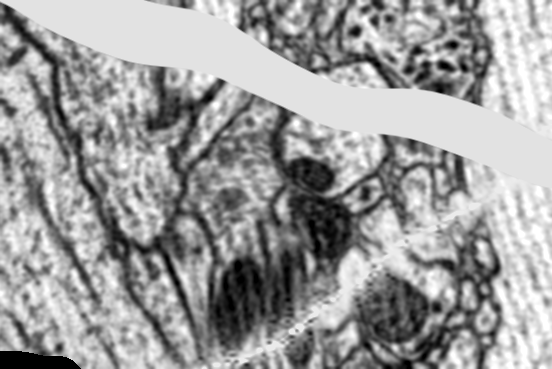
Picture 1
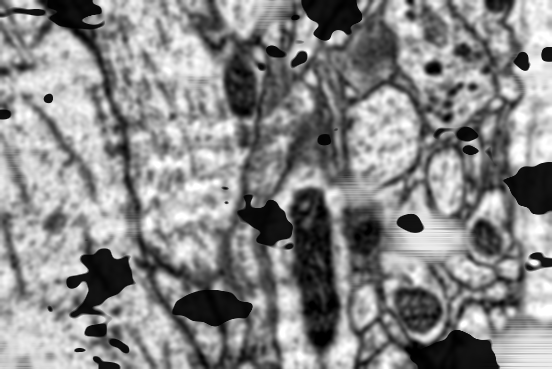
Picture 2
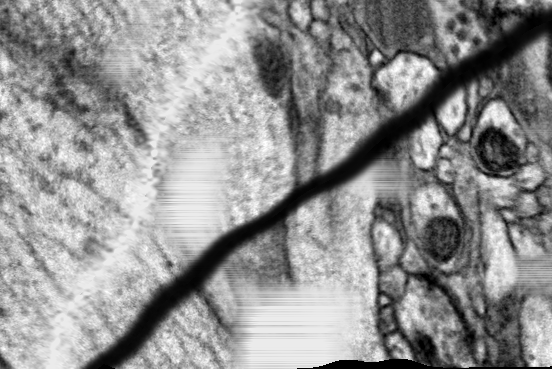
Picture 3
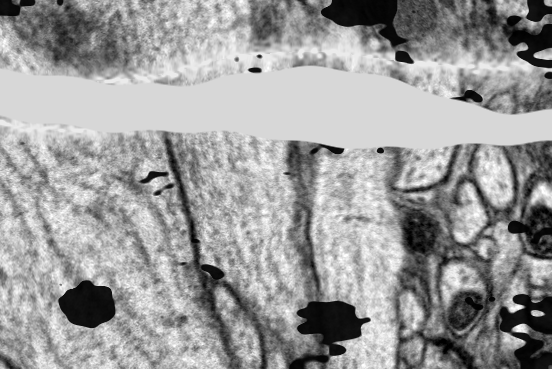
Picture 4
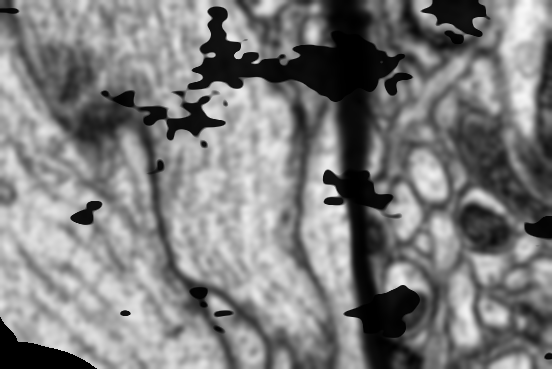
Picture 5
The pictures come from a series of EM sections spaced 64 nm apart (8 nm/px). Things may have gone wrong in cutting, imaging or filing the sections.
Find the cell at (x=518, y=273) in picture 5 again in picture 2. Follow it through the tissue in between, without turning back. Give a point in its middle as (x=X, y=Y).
(x=500, y=292)

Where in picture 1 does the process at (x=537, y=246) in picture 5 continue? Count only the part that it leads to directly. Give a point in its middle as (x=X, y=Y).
(x=483, y=252)

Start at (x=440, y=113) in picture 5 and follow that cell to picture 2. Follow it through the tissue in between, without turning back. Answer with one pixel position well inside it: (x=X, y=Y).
(x=488, y=125)

